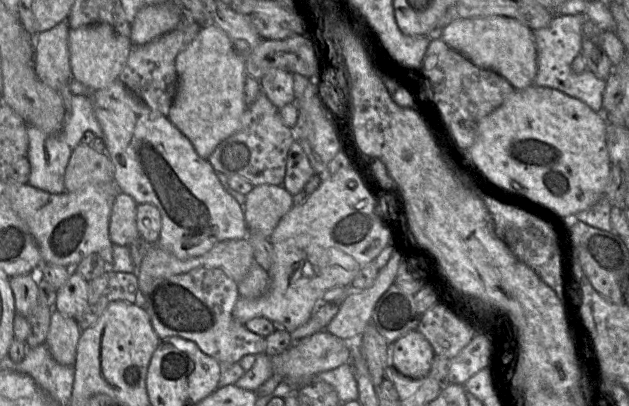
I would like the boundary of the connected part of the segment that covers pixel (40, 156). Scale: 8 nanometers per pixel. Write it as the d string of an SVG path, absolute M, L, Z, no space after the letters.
M90 95L72 96L71 111L66 115L62 130L56 134L47 134L33 125L28 125L29 145L26 158L30 163L31 171L27 184L52 194L65 192L64 175L67 164L72 151L81 143L81 138L86 131L91 131L97 138L104 140L104 132L95 116Z

